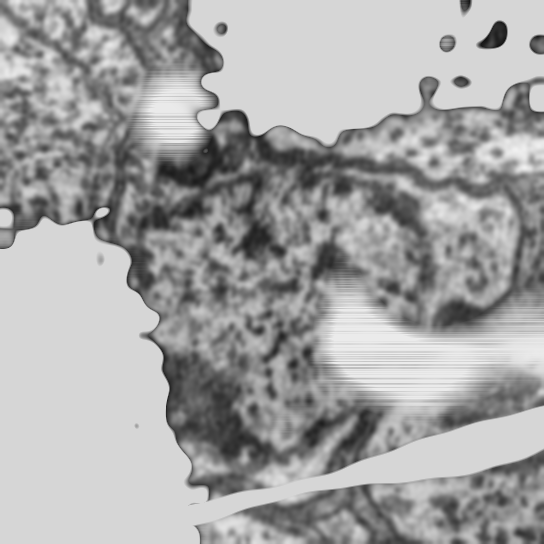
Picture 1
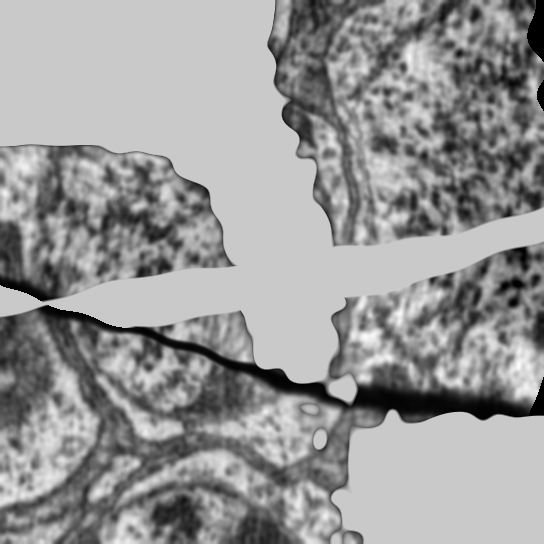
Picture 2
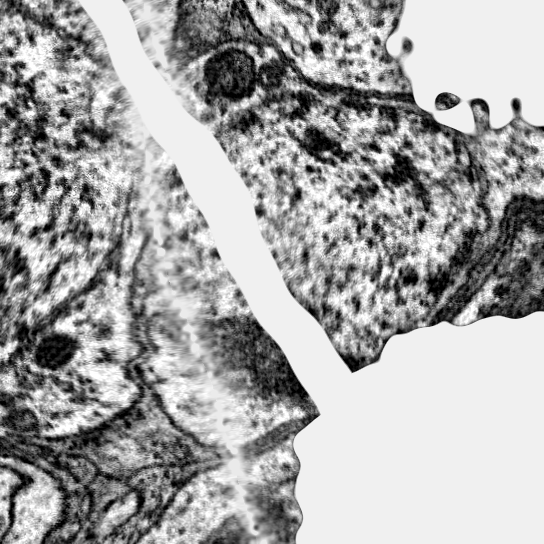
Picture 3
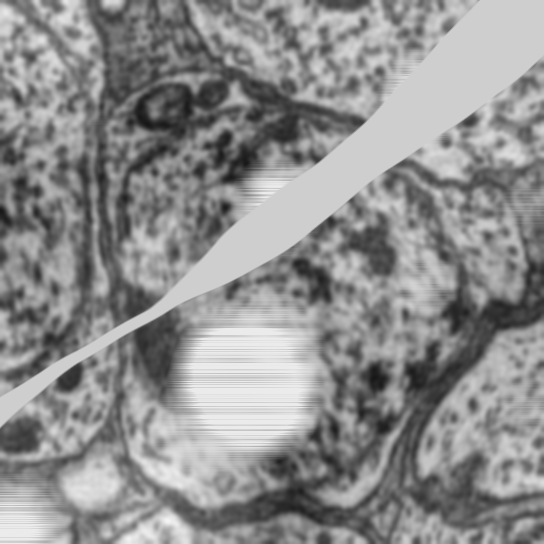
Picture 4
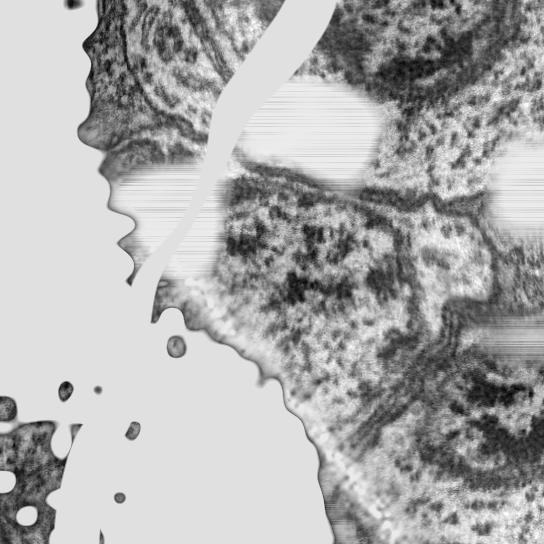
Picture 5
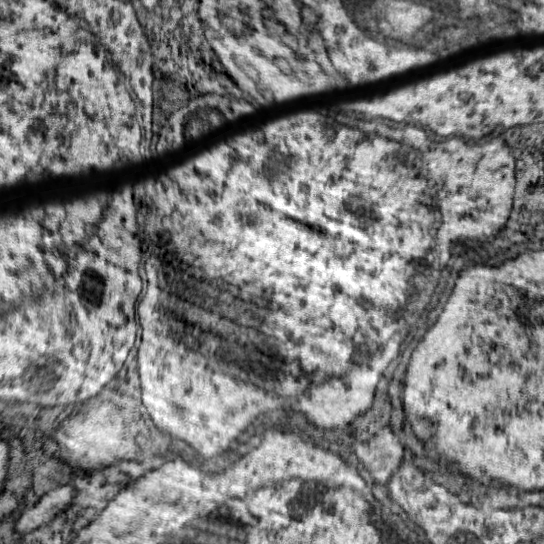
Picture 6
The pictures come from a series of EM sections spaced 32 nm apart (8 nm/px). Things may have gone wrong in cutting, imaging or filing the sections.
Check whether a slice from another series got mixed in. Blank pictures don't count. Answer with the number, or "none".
none

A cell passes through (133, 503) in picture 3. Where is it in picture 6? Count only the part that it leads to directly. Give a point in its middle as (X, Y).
(56, 502)

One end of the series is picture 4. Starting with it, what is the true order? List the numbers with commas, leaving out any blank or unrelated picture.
4, 6, 1, 3, 2, 5

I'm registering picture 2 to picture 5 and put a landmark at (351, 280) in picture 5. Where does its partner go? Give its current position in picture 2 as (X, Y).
(102, 212)

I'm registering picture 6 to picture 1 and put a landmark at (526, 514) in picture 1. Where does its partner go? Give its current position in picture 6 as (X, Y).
(543, 429)

